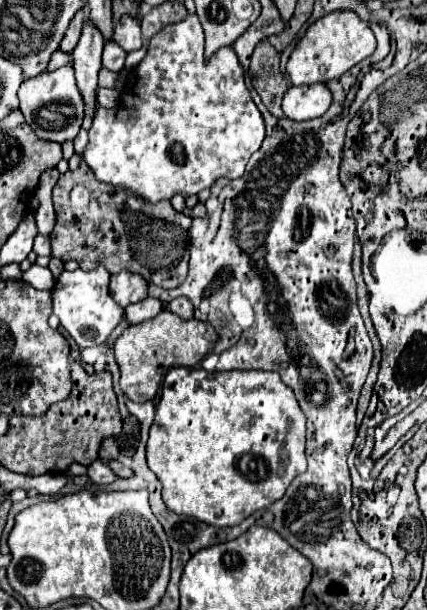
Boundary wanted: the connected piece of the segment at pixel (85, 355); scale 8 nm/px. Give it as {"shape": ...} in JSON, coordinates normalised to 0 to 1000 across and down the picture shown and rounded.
{"shape":[[[248,564],[197,570],[190,574],[192,592],[199,597],[218,598],[232,584],[246,580],[248,574]]]}

